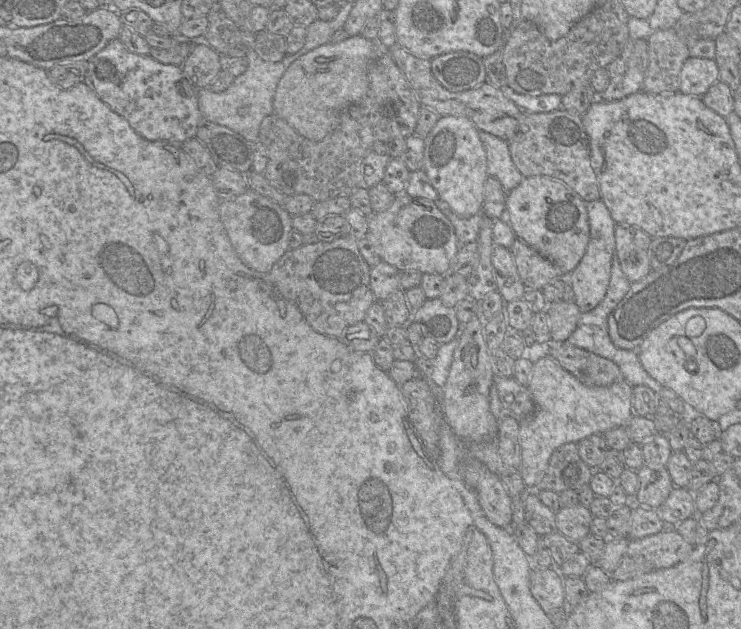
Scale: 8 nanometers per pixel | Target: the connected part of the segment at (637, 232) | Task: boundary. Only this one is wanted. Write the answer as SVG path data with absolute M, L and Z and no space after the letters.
M617 224L615 228L616 254L627 279L637 282L650 271L649 246L652 238L636 226Z

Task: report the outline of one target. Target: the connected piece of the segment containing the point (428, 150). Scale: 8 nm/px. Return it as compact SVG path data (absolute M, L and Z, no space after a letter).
M460 116L440 117L424 139L423 169L438 194L463 218L482 212L484 186L488 177L486 151L473 122Z

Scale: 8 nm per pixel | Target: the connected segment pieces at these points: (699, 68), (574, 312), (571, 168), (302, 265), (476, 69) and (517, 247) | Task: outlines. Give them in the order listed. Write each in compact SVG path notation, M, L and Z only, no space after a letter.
M688 57L682 66L679 91L702 97L717 81L719 69L715 59Z
M557 301L549 303L544 311L548 315L551 339L566 342L576 329L581 314L577 304Z
M565 109L549 113L523 111L516 135L507 142L511 158L524 178L549 176L565 183L585 202L600 199L599 183L591 163L590 140L582 116Z
M345 236L332 242L319 241L289 249L270 272L263 275L267 276L282 297L297 306L313 330L323 335L340 337L347 327L363 321L369 307L376 302L370 286L370 270L371 267L359 251L357 239Z
M450 52L431 60L432 74L450 92L474 89L487 81L482 58L470 52Z
M517 237L509 250L513 255L521 281L527 290L541 290L554 280L567 278L551 260Z

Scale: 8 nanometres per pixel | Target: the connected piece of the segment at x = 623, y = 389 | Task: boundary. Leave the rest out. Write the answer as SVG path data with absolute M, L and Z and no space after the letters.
M545 356L534 363L527 388L533 399L534 413L519 422L519 444L520 474L529 492L540 492L536 491L536 486L547 469L552 453L558 447L625 427L633 417L633 386L629 383L621 381L606 387L586 386L551 356Z

